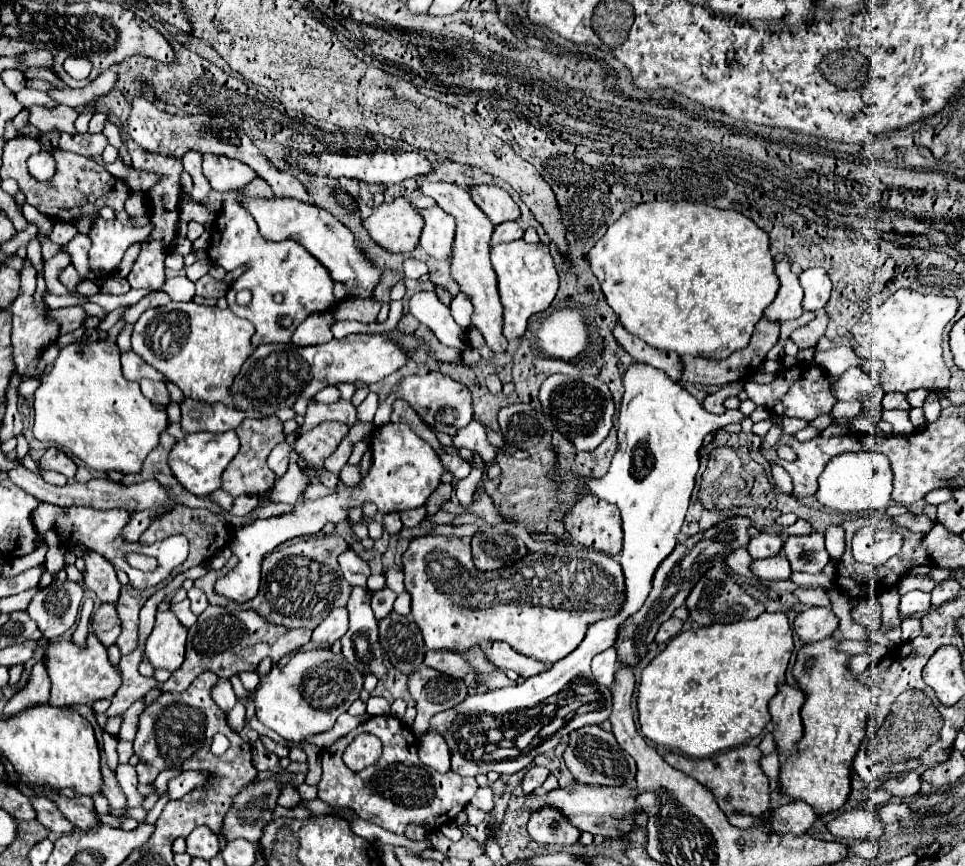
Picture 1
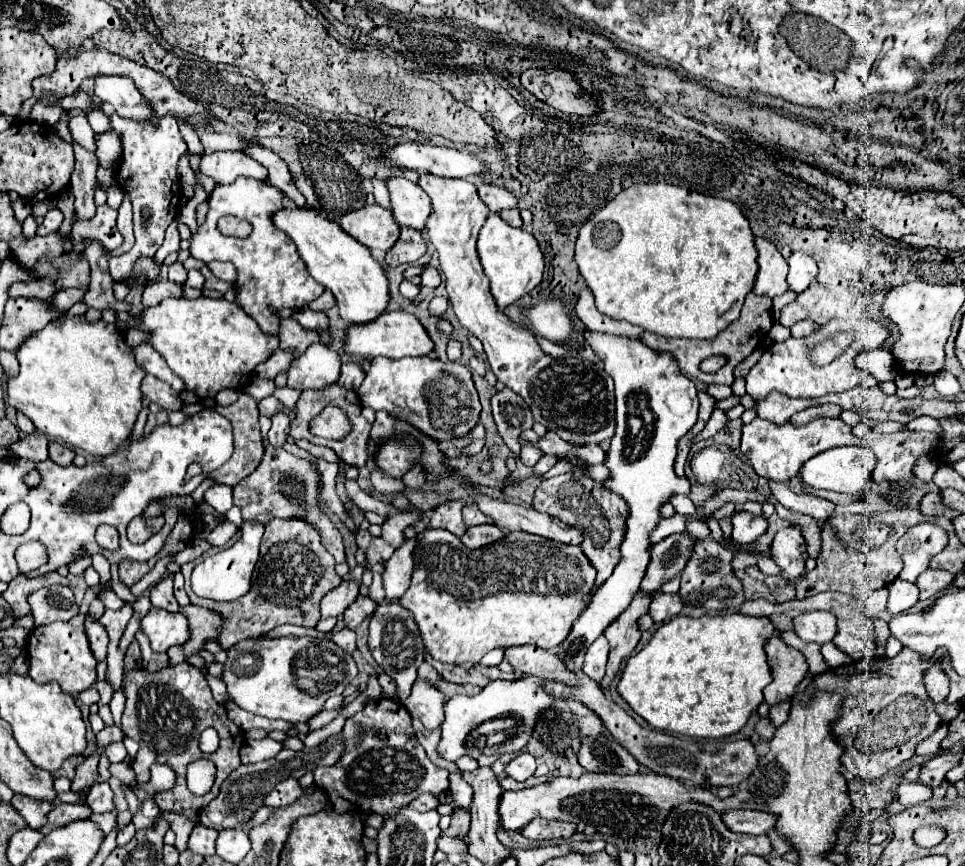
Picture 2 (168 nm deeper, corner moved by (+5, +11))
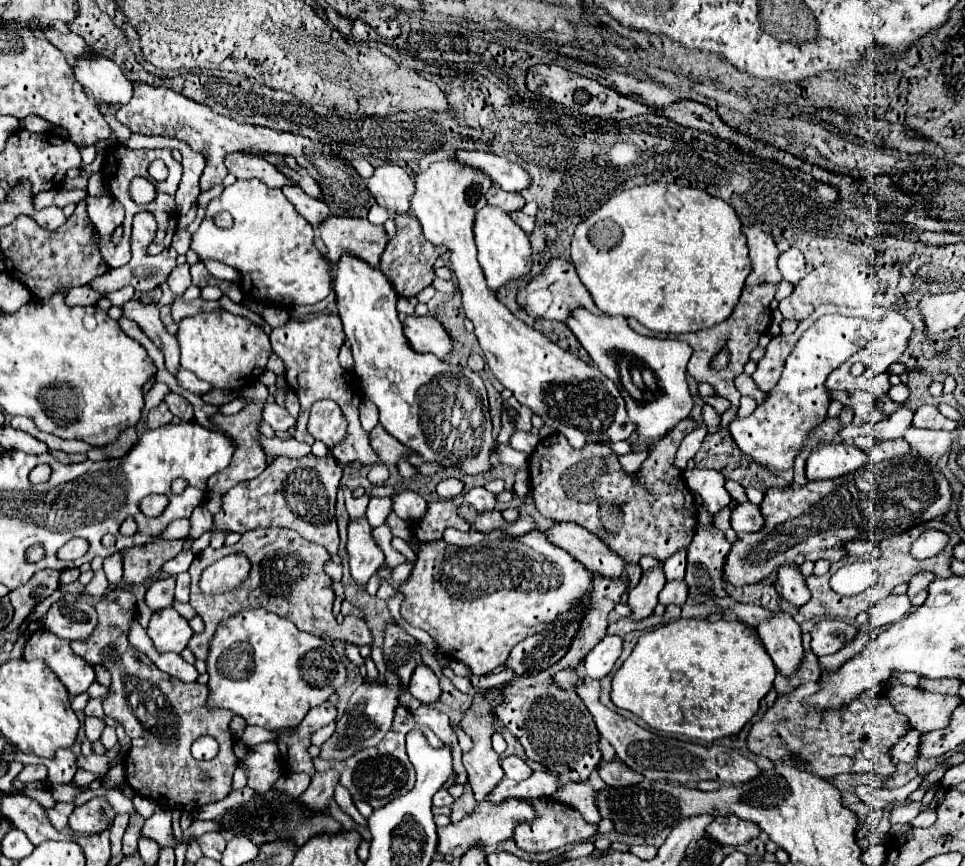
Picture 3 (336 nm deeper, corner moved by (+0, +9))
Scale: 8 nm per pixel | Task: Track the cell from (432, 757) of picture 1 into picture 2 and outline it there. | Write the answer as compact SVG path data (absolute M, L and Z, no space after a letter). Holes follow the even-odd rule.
M417 680L413 684L411 696L403 704L411 716L417 716L423 722L427 730L439 730L443 720L445 698L437 688L423 680Z

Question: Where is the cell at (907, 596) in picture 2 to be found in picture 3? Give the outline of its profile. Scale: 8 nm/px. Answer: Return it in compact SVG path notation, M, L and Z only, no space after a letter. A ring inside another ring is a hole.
M906 594L900 596L886 596L882 598L882 602L876 602L868 614L870 614L870 624L874 628L882 628L882 626L890 626L898 620L902 620L908 612L912 610L912 604L908 600Z

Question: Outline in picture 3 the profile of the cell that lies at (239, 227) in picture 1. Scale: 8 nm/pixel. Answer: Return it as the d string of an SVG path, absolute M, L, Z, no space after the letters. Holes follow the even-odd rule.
M236 180L208 204L206 218L192 238L192 250L200 256L200 260L212 258L236 268L242 276L244 294L252 296L258 302L274 302L286 308L298 304L316 304L324 300L332 288L332 270L324 254L314 244L314 228L294 210L294 206L288 202L280 188L268 188L258 180ZM222 210L234 216L234 224L228 230L220 230L212 222L212 216Z

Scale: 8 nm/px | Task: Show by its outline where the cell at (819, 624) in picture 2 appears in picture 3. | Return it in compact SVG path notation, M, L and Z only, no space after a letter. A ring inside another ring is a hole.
M822 620L812 628L812 642L810 648L816 656L826 656L826 654L834 654L840 648L846 646L846 642L850 644L858 630L856 626L842 622L842 620Z

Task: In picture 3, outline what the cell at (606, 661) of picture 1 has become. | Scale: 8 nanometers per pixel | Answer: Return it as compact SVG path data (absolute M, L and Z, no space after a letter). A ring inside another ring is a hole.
M620 636L602 638L602 642L598 642L598 646L594 646L594 650L584 660L586 674L600 680L602 676L606 676L614 668L614 662L618 660L620 652L622 652L622 638Z

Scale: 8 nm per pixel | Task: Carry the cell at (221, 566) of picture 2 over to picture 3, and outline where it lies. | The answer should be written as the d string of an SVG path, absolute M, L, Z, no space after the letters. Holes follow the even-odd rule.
M242 554L226 556L212 566L208 566L200 578L200 588L204 594L222 594L236 588L250 572L250 562Z

